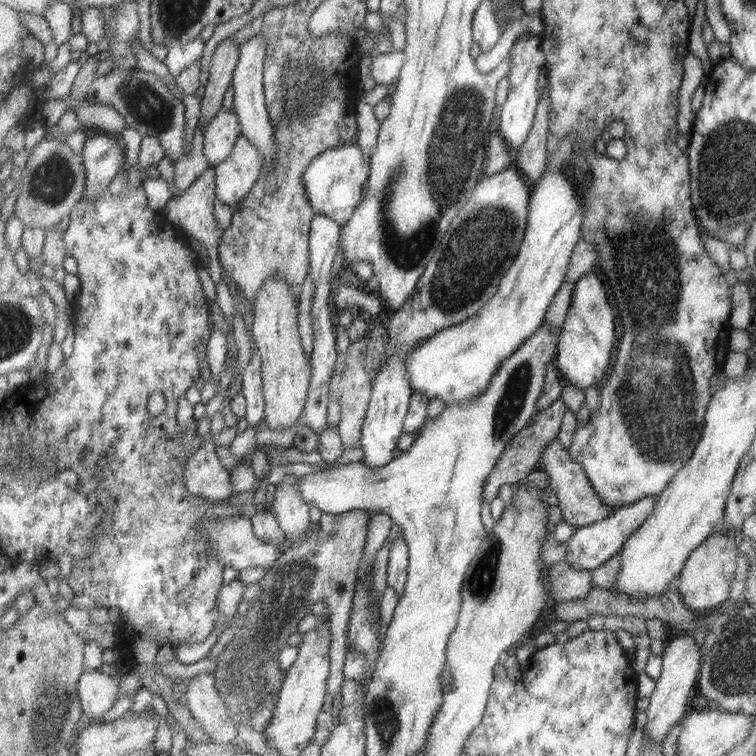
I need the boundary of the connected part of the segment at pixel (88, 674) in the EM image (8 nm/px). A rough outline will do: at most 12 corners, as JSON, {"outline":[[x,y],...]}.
{"outline":[[86,670],[77,688],[85,718],[103,717],[120,697],[119,679]]}

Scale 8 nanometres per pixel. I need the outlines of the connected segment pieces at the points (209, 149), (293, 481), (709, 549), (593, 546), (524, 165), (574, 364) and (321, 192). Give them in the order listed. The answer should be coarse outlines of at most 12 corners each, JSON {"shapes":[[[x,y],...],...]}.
{"shapes":[[[224,106],[204,130],[211,166],[231,156],[239,115]],[[297,475],[276,485],[272,513],[291,545],[311,526],[310,505]],[[711,535],[683,568],[675,589],[691,610],[731,596],[738,546]],[[657,497],[578,527],[564,561],[594,571],[620,554]],[[549,84],[516,164],[533,186],[547,172]],[[597,271],[574,284],[554,364],[587,390],[611,364],[615,314]],[[352,141],[305,171],[316,213],[347,225],[364,199],[370,158]]]}

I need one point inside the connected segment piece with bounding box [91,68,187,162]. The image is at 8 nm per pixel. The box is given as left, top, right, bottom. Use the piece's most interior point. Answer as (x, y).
(150, 107)

